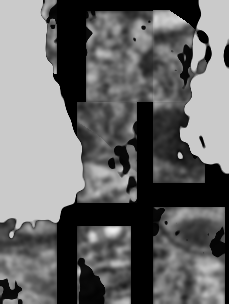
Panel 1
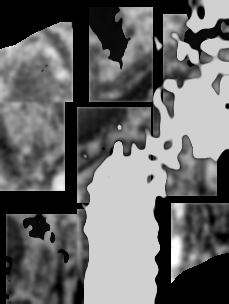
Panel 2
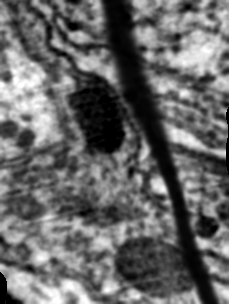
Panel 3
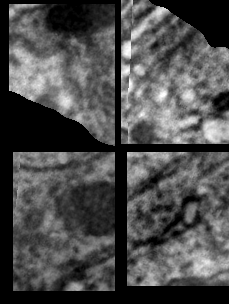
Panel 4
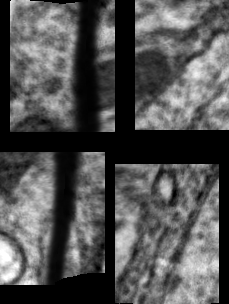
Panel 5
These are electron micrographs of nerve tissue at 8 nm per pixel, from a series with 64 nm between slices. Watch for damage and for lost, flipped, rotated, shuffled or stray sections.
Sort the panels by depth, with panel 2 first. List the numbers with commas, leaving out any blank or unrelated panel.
2, 3, 5, 4, 1

